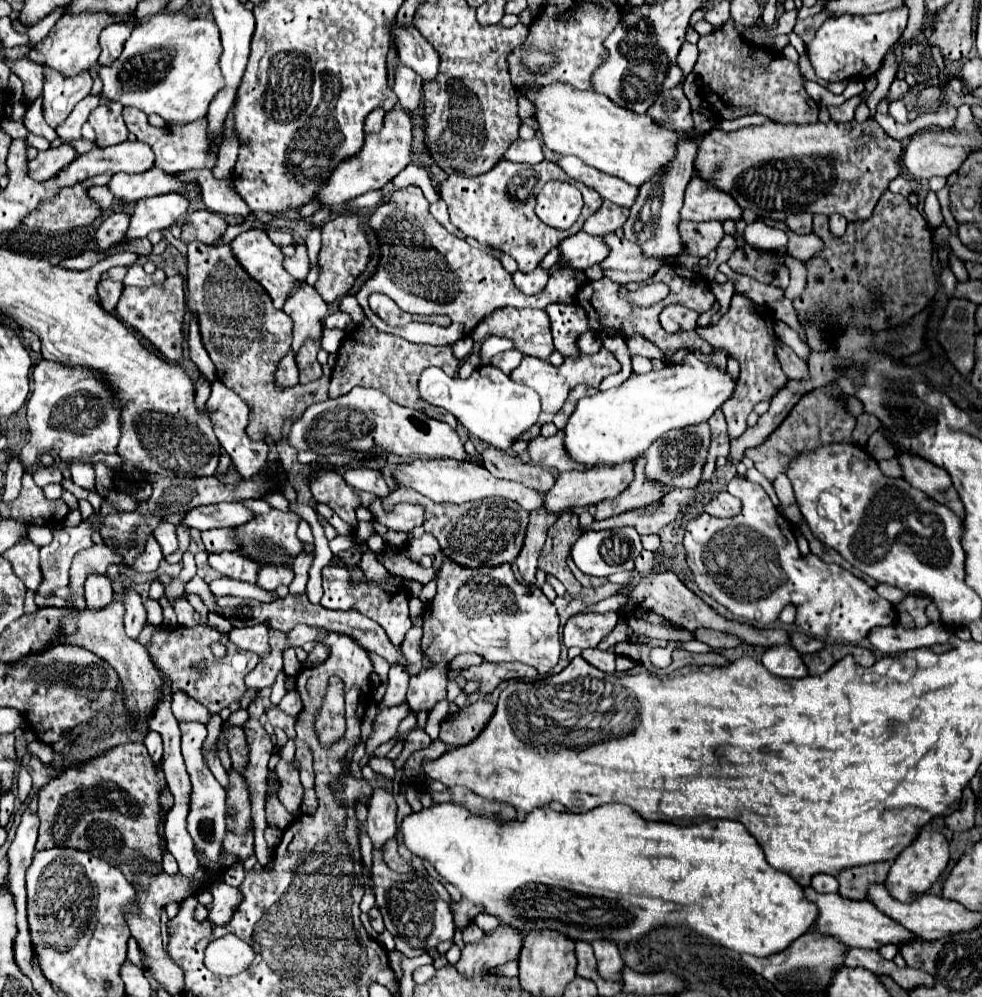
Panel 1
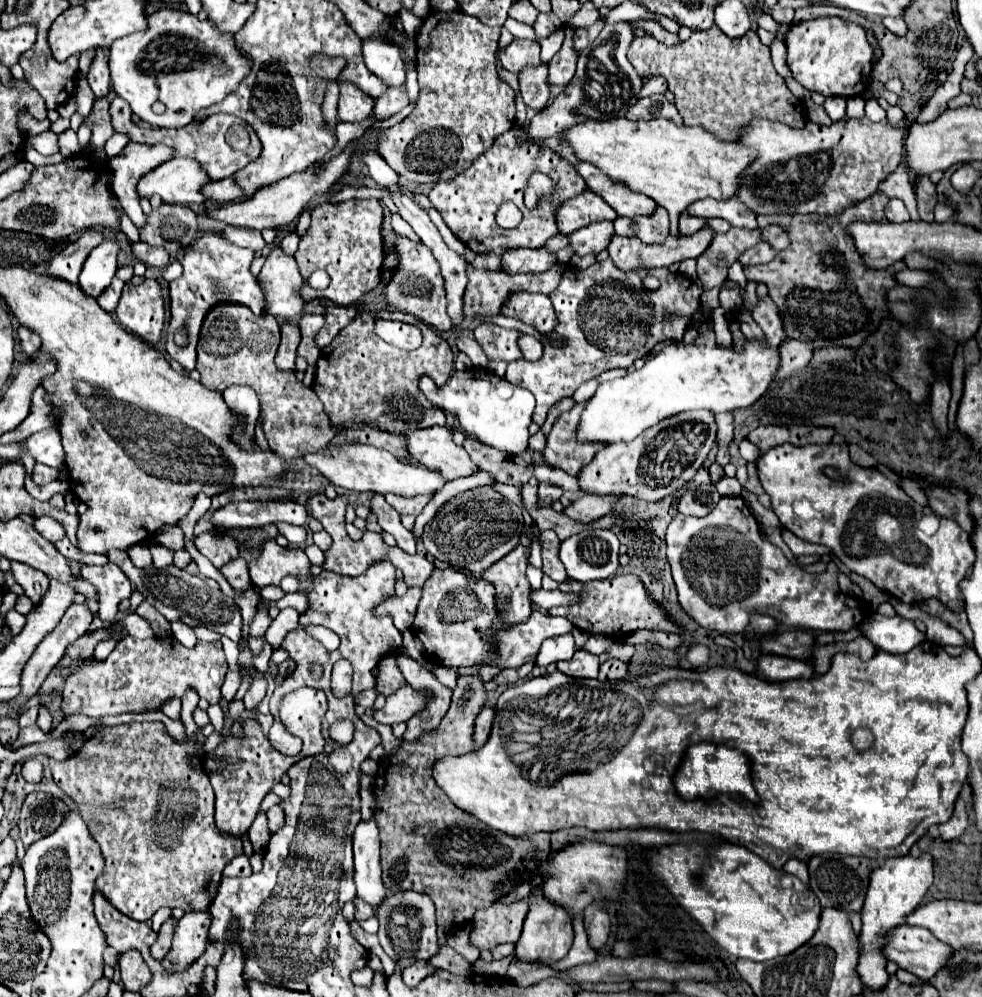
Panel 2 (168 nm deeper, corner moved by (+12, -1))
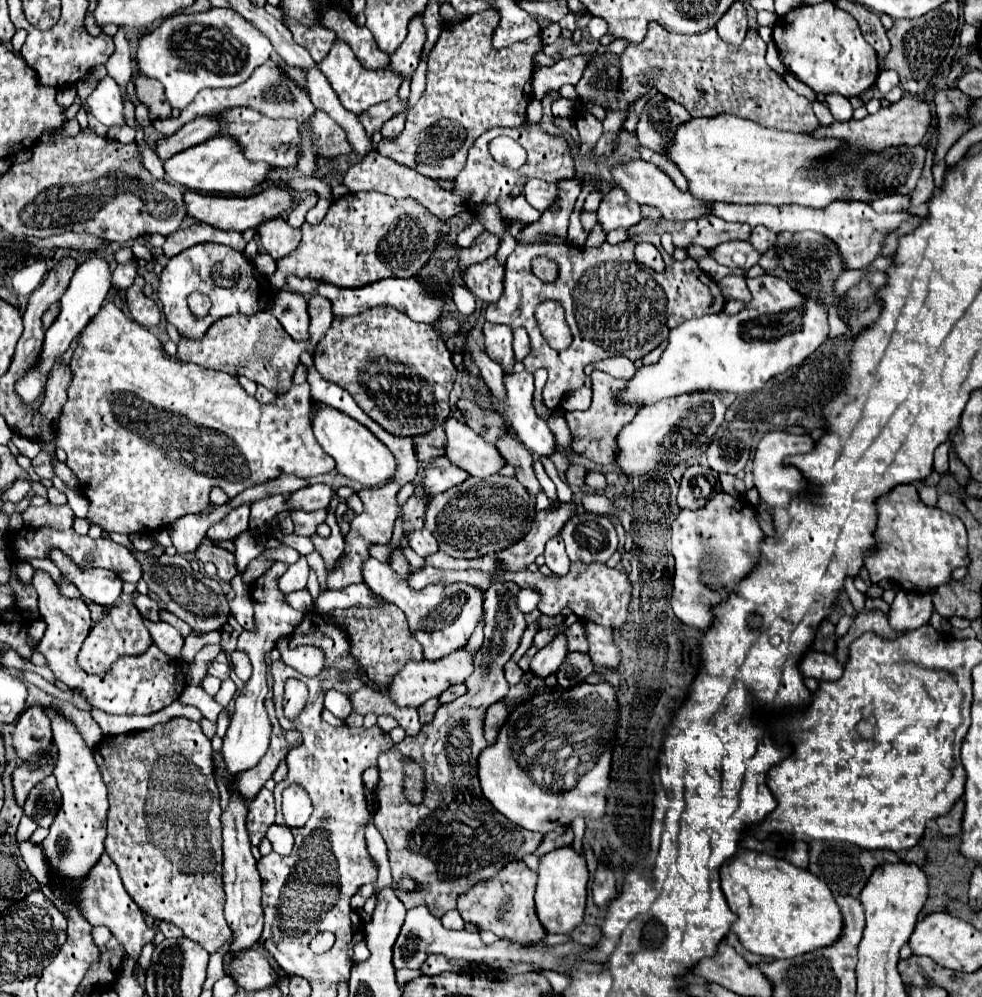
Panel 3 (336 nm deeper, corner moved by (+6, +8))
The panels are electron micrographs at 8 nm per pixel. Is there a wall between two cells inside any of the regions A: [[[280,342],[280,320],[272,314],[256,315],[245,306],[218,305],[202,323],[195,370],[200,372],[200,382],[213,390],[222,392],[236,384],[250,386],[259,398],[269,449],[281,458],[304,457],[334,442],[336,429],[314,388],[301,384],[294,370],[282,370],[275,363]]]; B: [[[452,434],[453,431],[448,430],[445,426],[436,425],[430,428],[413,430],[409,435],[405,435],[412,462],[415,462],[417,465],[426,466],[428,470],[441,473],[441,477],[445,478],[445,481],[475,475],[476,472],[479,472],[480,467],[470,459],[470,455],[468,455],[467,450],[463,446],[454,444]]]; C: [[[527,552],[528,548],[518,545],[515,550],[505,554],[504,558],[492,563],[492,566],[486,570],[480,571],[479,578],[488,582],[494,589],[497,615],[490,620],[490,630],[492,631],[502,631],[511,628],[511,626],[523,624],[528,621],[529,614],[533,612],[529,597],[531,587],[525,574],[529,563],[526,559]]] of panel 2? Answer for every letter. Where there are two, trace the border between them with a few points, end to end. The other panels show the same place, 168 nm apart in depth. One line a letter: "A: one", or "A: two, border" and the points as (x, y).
A: one
B: one
C: one

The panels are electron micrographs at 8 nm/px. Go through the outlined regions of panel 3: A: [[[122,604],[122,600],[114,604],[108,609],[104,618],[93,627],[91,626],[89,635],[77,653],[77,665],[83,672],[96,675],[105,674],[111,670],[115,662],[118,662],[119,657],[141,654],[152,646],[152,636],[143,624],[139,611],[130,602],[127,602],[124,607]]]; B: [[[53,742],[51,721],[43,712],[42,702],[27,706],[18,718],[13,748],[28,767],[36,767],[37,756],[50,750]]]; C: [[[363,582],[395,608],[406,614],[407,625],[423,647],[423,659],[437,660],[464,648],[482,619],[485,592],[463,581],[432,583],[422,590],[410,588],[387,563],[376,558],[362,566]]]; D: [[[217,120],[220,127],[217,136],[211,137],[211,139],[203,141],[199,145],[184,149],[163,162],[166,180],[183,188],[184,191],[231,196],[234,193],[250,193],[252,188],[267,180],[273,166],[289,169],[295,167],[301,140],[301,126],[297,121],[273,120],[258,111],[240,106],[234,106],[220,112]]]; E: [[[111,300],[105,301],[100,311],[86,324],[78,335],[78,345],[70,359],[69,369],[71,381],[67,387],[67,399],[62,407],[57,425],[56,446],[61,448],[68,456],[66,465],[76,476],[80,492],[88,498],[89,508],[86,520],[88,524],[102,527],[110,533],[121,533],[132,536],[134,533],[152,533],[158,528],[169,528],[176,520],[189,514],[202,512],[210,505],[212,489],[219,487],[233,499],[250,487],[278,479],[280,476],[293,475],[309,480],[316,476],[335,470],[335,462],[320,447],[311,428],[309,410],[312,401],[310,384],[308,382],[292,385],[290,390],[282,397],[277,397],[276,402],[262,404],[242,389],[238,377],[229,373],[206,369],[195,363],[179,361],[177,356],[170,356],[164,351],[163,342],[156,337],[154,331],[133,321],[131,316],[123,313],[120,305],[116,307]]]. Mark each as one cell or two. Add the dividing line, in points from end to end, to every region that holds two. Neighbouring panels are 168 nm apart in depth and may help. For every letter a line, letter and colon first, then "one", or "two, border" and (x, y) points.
A: one
B: one
C: one
D: two, border (217, 136), (221, 135), (232, 138), (248, 160), (263, 161), (271, 167)
E: one

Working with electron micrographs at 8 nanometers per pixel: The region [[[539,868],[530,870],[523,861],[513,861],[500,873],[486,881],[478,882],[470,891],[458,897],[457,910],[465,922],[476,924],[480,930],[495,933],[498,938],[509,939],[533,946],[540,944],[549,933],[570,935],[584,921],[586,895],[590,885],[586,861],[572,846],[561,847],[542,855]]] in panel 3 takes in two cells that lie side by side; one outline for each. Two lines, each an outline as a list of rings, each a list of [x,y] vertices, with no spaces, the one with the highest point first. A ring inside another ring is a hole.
[[[572,846],[561,847],[542,855],[537,872],[535,908],[538,920],[546,933],[570,935],[584,921],[586,895],[590,885],[586,861]]]
[[[513,861],[494,877],[478,882],[470,891],[458,897],[457,910],[465,922],[495,933],[498,938],[538,945],[547,933],[536,914],[536,888],[537,872],[530,870],[523,861]]]

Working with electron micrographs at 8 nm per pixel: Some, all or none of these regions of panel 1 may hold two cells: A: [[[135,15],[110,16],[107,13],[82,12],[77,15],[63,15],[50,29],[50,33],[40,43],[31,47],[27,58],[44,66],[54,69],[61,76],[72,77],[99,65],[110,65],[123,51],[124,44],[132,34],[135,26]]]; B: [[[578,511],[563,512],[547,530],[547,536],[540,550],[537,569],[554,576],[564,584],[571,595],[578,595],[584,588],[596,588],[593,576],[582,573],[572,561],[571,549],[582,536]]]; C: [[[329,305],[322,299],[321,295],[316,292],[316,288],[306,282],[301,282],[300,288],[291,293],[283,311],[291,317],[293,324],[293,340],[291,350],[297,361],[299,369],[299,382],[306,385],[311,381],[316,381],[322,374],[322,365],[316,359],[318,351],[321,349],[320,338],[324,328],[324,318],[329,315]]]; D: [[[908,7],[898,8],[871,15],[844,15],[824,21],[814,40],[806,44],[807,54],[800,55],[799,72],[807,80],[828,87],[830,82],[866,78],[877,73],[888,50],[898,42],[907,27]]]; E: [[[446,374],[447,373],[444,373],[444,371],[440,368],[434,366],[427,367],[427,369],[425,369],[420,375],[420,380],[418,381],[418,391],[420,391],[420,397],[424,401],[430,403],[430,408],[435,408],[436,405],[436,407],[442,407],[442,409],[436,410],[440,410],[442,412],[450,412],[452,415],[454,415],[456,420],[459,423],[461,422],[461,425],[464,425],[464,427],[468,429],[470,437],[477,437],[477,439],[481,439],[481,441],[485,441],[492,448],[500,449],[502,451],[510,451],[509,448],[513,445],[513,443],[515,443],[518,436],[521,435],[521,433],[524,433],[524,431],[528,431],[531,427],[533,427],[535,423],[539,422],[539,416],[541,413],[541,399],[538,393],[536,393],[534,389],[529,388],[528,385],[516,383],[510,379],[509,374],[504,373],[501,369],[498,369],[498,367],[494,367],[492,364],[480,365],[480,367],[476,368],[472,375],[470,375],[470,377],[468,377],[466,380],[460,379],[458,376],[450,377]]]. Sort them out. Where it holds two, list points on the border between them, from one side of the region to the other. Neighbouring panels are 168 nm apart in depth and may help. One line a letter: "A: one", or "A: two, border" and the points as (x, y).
A: two, border (132, 26), (126, 23), (111, 22), (98, 35), (100, 52), (97, 63)
B: two, border (570, 555), (567, 557), (567, 566), (582, 586)
C: two, border (319, 341), (305, 343), (295, 356)
D: two, border (807, 54), (814, 72), (829, 82)
E: one

